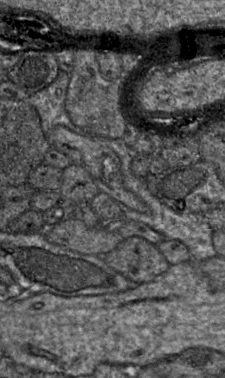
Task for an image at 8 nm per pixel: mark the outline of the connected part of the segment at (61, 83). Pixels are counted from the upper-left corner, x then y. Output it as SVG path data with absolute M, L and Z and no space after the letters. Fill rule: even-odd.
M60 71L57 78L50 85L26 99L36 109L40 117L42 130L48 140L49 133L57 125L63 125L78 134L88 135L71 121L65 109L69 83L70 74Z

